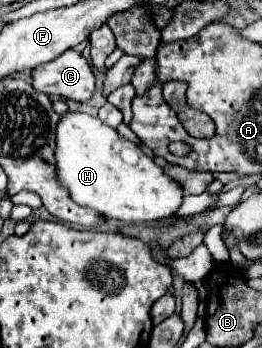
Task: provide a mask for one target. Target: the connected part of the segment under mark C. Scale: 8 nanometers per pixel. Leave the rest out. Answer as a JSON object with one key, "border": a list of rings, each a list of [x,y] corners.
{"border":[[[74,49],[64,51],[58,59],[34,69],[34,89],[50,97],[88,101],[98,91],[96,75],[88,59]]]}

